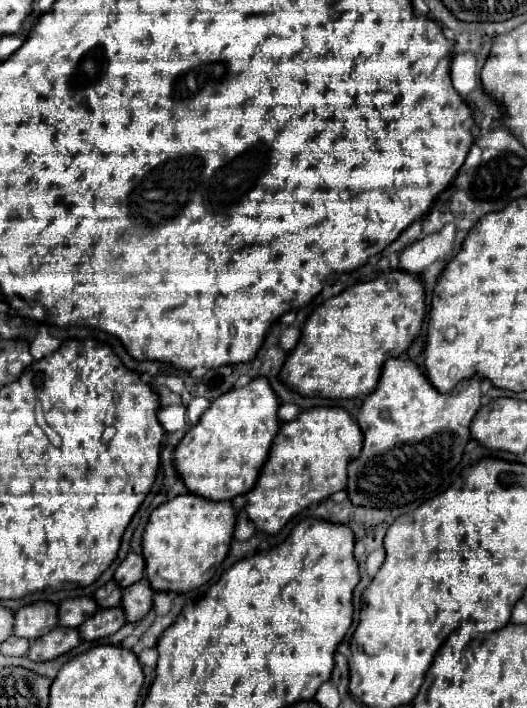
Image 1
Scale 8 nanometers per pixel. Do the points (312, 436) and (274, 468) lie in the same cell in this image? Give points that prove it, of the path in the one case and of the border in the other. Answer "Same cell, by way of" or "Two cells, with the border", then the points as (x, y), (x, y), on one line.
Same cell, by way of (310, 448), (279, 457)

